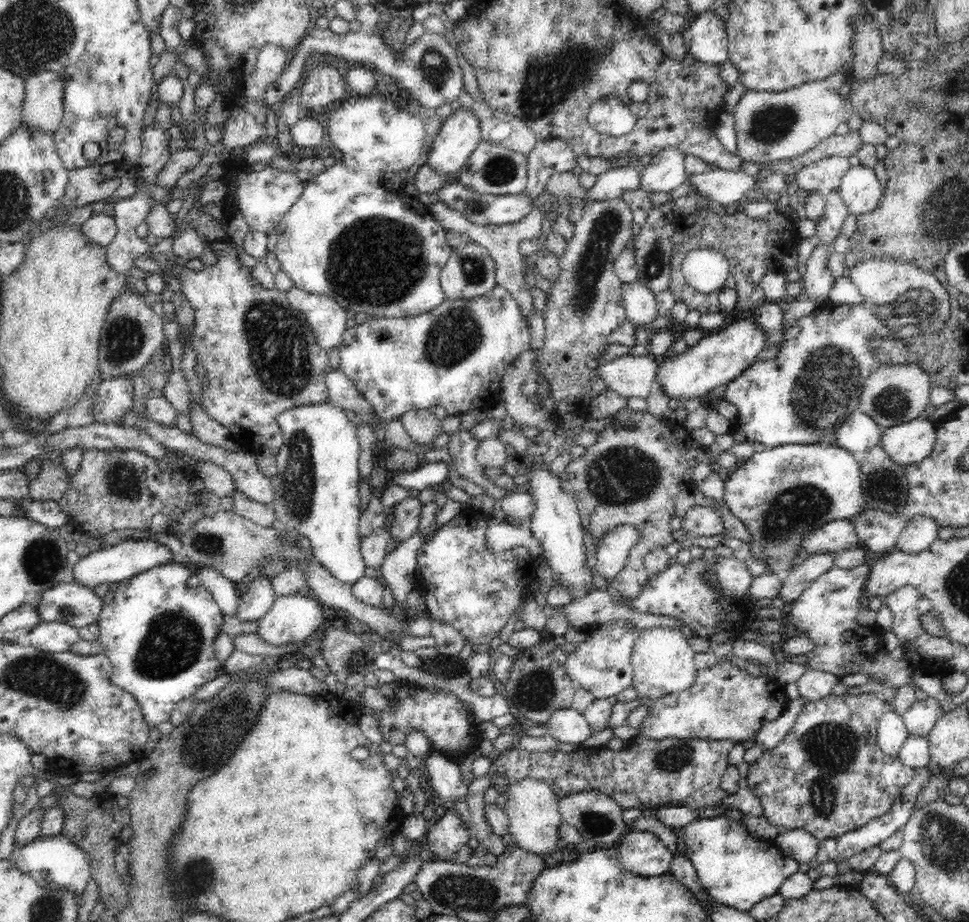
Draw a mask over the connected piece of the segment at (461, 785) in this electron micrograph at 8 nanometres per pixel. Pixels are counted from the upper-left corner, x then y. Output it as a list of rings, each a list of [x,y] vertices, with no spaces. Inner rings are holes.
[[[428,753],[425,762],[428,769],[431,787],[440,798],[465,798],[468,794],[468,783],[464,783],[462,772],[458,764],[452,763],[445,756],[438,753]]]

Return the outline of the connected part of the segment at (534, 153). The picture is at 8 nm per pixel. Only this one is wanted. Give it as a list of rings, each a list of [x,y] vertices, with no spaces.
[[[566,140],[538,141],[527,157],[527,186],[524,192],[531,198],[531,203],[545,191],[548,180],[554,174],[572,171],[577,166],[577,160],[578,156],[576,156]]]

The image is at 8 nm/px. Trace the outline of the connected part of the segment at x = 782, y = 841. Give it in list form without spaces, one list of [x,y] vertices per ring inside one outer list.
[[[781,828],[775,838],[777,847],[790,858],[800,862],[810,862],[817,856],[819,844],[818,839],[806,829],[784,829]]]

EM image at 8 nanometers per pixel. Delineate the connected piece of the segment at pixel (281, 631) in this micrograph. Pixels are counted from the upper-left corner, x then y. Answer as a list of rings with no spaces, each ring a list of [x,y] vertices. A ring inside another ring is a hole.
[[[289,594],[289,596],[276,597],[273,606],[259,621],[258,637],[266,643],[274,646],[288,644],[303,644],[318,629],[323,620],[327,619],[327,609],[323,604],[309,595]]]

